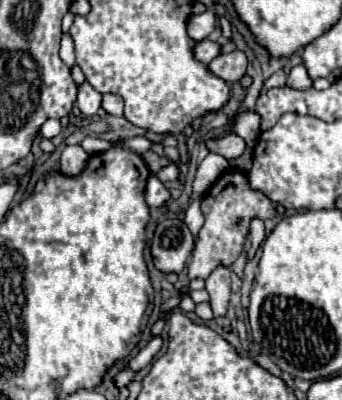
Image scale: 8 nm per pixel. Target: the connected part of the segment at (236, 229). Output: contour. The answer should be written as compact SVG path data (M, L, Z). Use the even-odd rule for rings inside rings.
M239 170L225 172L205 194L201 200L201 212L205 216L205 224L199 230L199 238L191 256L191 262L187 266L189 278L207 278L215 266L219 264L233 264L237 256L243 252L243 240L247 234L249 220L253 216L267 220L277 216L276 209L271 206L271 200L247 186L247 176Z

